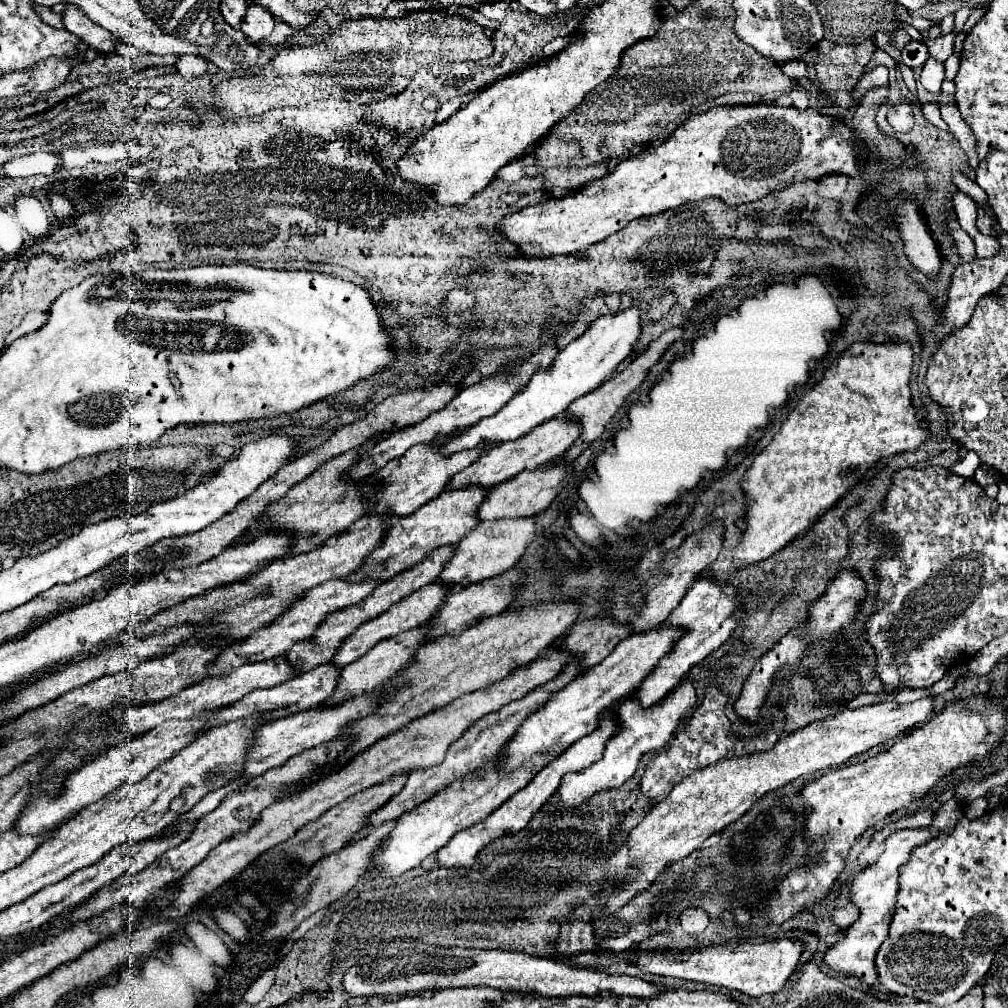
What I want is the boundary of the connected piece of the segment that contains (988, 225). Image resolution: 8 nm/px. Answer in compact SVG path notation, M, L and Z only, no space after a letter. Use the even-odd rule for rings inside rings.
M977 206L977 210L979 210L979 216L977 216L977 228L979 228L983 234L991 234L991 236L993 236L993 218L987 216L987 214L983 212L981 206Z

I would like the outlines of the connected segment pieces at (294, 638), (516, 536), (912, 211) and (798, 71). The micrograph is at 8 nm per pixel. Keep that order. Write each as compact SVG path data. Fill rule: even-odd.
M329 580L327 584L319 584L315 588L311 588L301 600L297 600L289 612L285 612L275 624L267 626L267 628L261 628L257 632L253 632L247 640L243 640L241 644L233 644L229 648L225 648L221 654L219 654L219 660L215 662L215 666L209 670L209 676L219 676L219 674L227 674L231 670L235 670L237 666L245 664L245 662L253 662L253 660L267 660L267 658L273 658L273 656L281 656L285 654L287 650L291 650L295 644L303 642L303 640L309 640L319 624L331 614L331 612L337 612L341 608L347 608L347 606L353 606L353 604L359 604L361 600L365 600L377 586L385 584L387 580L359 580L359 582L343 582L343 580Z
M531 516L531 520L479 522L475 530L471 530L459 544L455 544L455 556L445 564L439 580L445 584L471 584L499 576L513 568L523 556L525 548L535 540L535 522L537 516Z
M909 202L899 204L897 212L899 212L897 222L899 222L901 238L905 242L905 252L911 264L921 272L925 272L927 276L935 276L941 268L941 260L939 260L937 244L929 234L927 224L919 216L917 208Z
M793 60L793 62L787 62L787 64L781 64L781 70L791 80L801 80L801 78L807 76L807 66L805 66L803 60Z

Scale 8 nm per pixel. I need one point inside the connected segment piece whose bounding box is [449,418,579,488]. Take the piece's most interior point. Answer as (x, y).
(504, 461)

